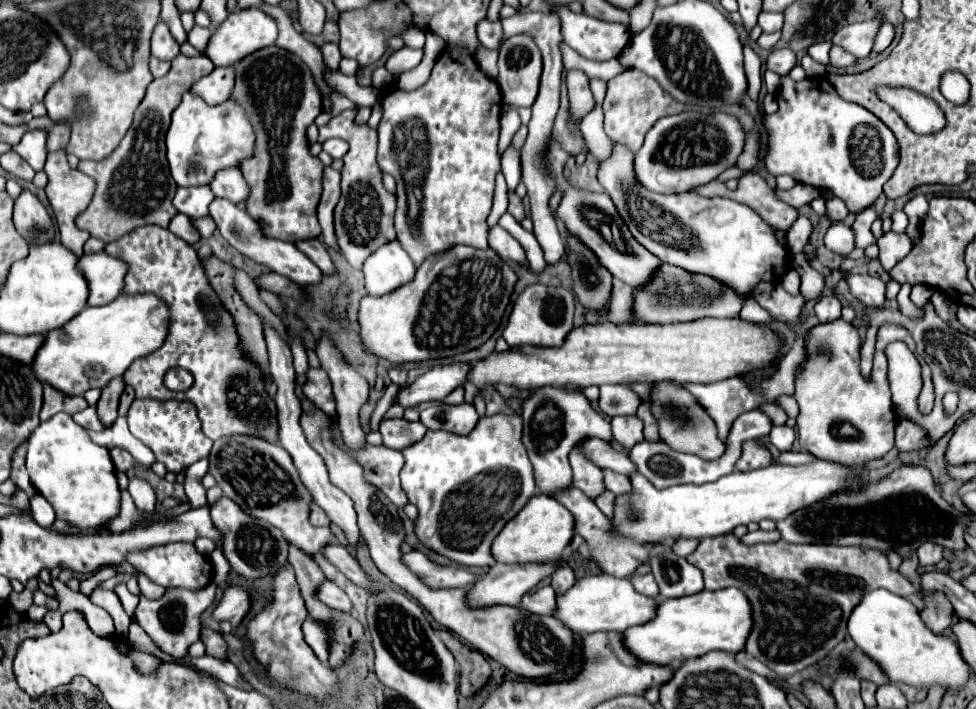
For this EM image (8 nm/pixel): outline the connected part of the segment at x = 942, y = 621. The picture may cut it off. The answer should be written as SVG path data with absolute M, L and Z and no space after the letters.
M930 592L930 596L924 600L924 610L926 612L926 626L936 632L942 634L946 627L949 627L952 622L952 604L944 598L944 594L940 592Z

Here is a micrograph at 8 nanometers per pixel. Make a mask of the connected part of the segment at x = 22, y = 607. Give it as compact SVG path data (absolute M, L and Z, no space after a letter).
M28 582L22 592L12 592L10 598L8 598L8 602L10 602L18 612L26 612L26 610L32 606L32 596L34 596L36 590L38 590L38 584L34 586L32 582Z

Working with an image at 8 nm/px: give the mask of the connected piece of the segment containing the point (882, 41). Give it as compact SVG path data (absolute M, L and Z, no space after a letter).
M883 23L882 28L880 28L880 32L878 32L878 36L876 36L876 42L874 42L874 52L878 54L880 50L888 48L894 36L895 36L894 26L892 26L892 24L890 23Z

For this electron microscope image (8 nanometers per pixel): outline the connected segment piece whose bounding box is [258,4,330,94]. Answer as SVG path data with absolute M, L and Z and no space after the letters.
M260 4L258 6L262 12L268 12L268 16L272 16L278 24L278 40L276 46L278 48L286 48L288 52L300 56L310 68L312 74L316 78L316 82L320 84L320 92L322 94L330 94L330 88L324 84L324 62L322 62L322 54L320 48L316 48L312 42L308 42L302 34L298 34L292 26L290 16L286 16L286 12L280 6L270 6L270 4Z

